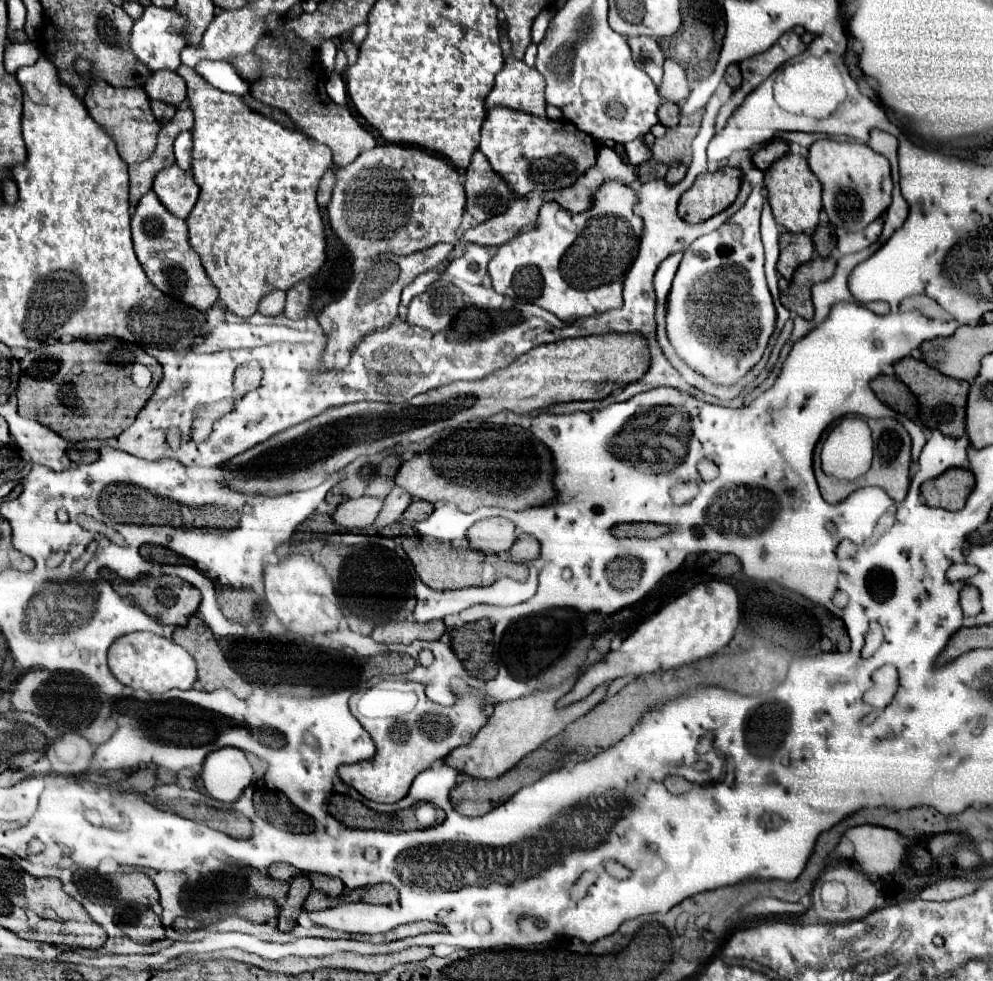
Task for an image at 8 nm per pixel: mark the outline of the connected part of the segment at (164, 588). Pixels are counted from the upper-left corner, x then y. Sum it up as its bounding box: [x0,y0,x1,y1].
[114,576,200,626]

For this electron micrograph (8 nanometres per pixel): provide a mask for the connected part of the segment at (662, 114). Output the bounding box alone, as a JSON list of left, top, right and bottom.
[658,102,680,128]

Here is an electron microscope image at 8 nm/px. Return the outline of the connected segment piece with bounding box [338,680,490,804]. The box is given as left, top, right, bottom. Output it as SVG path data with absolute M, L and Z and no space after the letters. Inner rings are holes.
M382 680L372 688L354 692L350 696L350 712L372 736L376 754L366 762L342 764L338 768L342 782L354 786L364 798L374 802L394 804L402 800L420 772L448 756L456 746L468 744L472 734L488 720L490 708L484 708L484 696L476 694L464 680L454 682L454 692L458 694L458 702L448 708L430 702L424 686L408 680Z

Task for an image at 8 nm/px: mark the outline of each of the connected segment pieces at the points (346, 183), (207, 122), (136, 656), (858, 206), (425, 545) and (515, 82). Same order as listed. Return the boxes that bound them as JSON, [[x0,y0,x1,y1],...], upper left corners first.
[[328,144,466,258],[176,64,332,318],[108,632,196,694],[808,140,892,232],[402,538,484,590],[486,50,546,116]]

